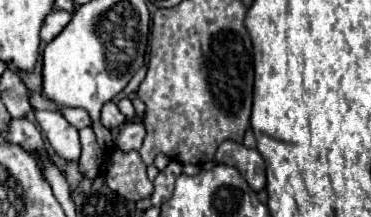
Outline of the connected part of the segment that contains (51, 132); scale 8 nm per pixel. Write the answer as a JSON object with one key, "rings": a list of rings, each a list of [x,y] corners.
{"rings":[[[35,110],[35,119],[61,158],[73,162],[79,158],[81,154],[79,134],[59,112]]]}

